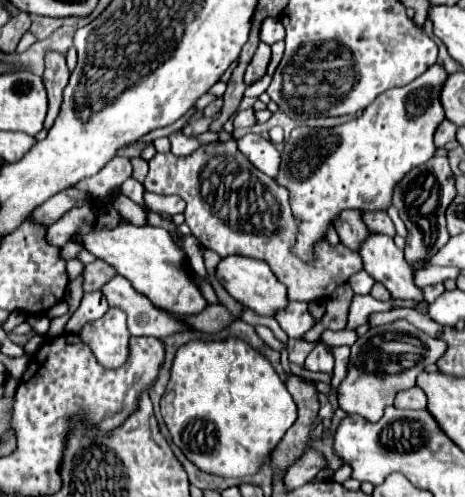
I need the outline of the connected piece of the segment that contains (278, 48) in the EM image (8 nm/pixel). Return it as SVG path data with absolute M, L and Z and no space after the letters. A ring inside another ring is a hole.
M284 42L272 44L272 60L268 64L268 74L274 74L274 70L278 68L280 60L282 60L282 54L284 54Z

